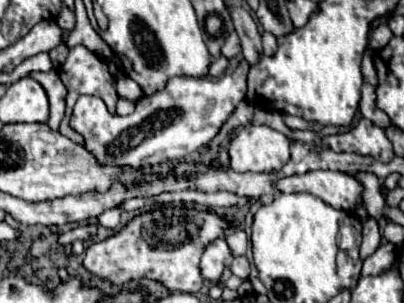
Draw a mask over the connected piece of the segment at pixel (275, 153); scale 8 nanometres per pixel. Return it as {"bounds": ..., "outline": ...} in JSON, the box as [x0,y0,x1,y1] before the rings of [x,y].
{"bounds":[229,126,289,172],"outline":[[[243,126],[237,130],[229,146],[229,164],[235,172],[279,172],[289,162],[289,138],[269,126]]]}

